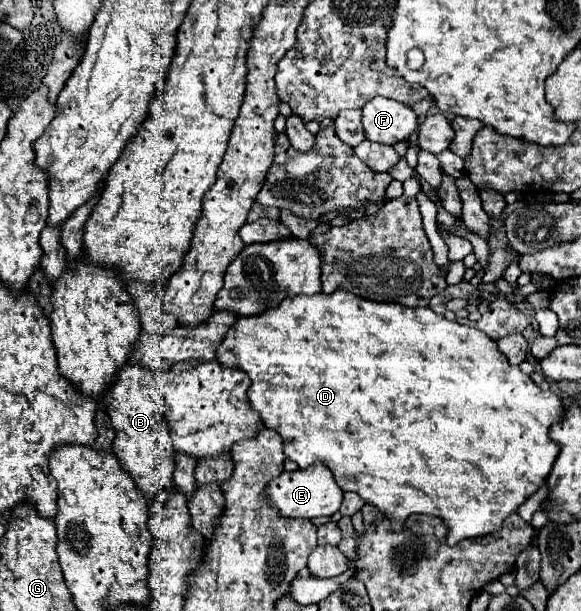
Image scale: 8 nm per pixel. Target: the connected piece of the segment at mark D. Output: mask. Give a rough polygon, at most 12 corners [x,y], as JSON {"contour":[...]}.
{"contour":[[345,290],[217,348],[299,468],[447,544],[565,406],[477,328]]}

